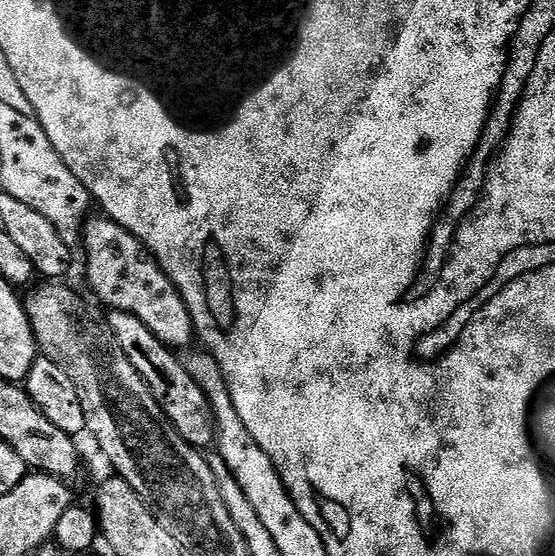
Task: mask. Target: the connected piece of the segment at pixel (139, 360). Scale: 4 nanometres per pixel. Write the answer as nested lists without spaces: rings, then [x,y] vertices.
[[[109,310],[106,322],[114,333],[122,353],[126,353],[130,365],[138,369],[150,393],[154,393],[158,405],[172,422],[172,428],[192,447],[211,448],[214,443],[212,409],[208,406],[204,390],[196,384],[194,377],[190,377],[190,373],[186,373],[181,356],[175,350],[169,349],[158,337],[154,337],[154,333],[150,333],[150,329],[146,329],[146,325],[142,325],[142,321],[138,321],[138,317],[130,313]]]

